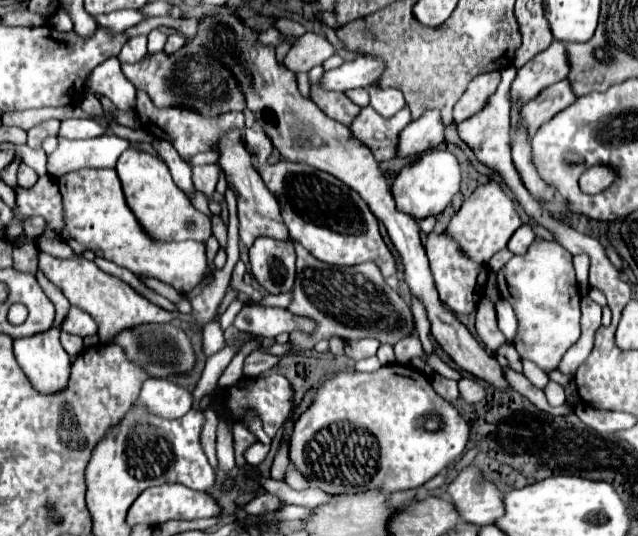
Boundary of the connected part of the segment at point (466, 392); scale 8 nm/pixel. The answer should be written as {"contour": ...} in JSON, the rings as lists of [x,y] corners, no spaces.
{"contour":[[[462,377],[462,379],[458,381],[458,391],[460,391],[460,397],[462,397],[464,401],[468,401],[468,403],[478,403],[478,401],[484,399],[484,395],[486,395],[484,387],[482,387],[478,381],[468,379],[468,377]]]}

